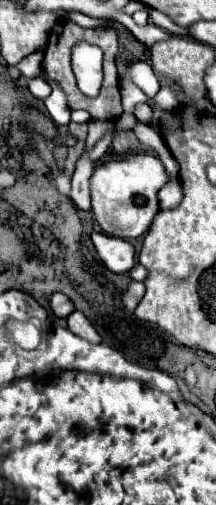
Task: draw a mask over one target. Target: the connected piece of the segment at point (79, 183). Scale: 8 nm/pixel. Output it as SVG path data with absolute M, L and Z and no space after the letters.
M85 156L79 158L75 174L71 178L70 198L79 210L91 210L91 194L89 174L93 172L93 162L85 160Z

